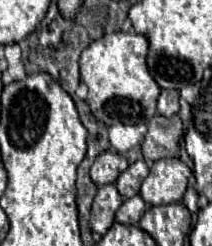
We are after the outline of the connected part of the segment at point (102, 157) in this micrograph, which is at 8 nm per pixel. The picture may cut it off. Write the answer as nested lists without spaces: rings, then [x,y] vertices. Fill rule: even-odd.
[[[101,152],[93,166],[91,166],[91,180],[97,184],[97,186],[103,186],[103,184],[115,184],[117,182],[117,176],[127,170],[127,158],[117,154],[117,152]]]

